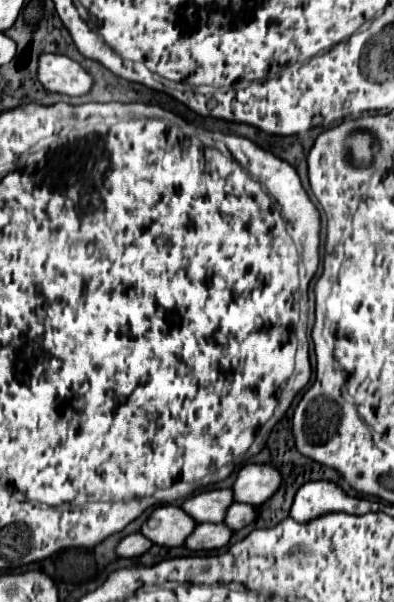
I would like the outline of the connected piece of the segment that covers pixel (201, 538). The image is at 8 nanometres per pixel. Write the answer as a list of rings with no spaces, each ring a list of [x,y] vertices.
[[[197,524],[191,536],[185,540],[185,548],[189,550],[213,550],[221,548],[229,542],[231,530],[225,524]]]

